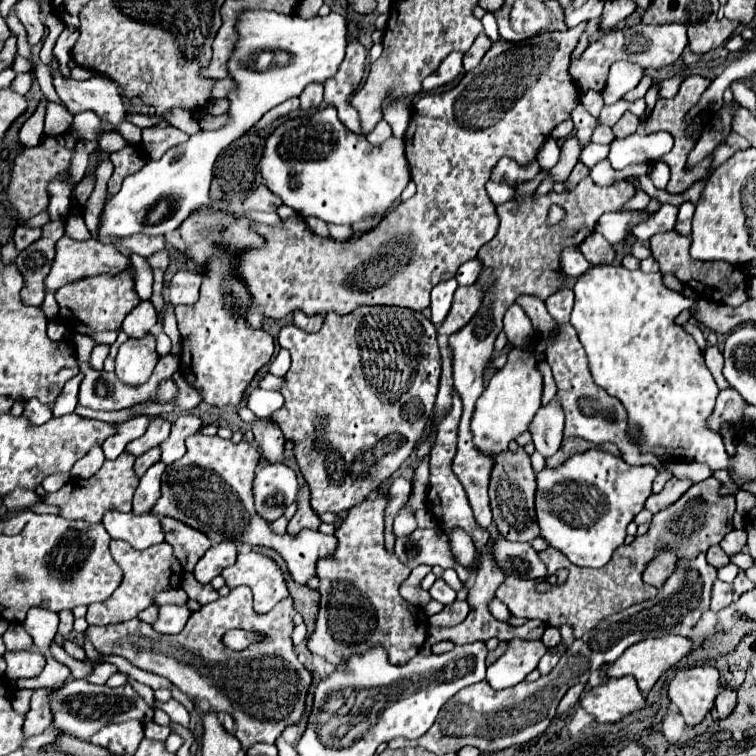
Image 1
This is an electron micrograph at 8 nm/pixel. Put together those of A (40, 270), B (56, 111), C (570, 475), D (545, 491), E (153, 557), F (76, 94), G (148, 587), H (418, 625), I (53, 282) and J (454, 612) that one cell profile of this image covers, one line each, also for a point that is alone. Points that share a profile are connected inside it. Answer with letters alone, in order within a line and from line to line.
A
B
C D
E G
F
H
I
J

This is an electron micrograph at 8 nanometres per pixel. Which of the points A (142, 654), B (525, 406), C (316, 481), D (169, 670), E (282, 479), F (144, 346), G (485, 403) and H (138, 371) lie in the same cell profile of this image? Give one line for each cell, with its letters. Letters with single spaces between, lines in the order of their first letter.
A D
B G
C
E
F H

